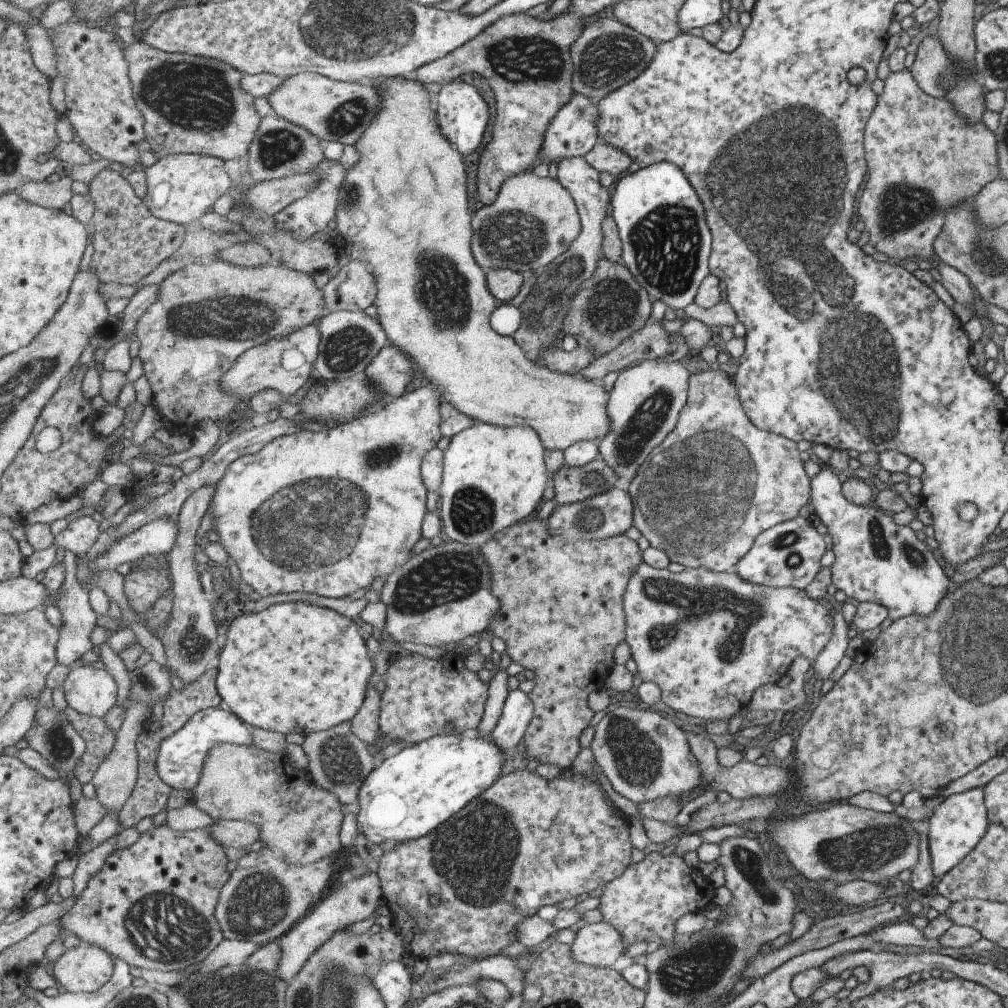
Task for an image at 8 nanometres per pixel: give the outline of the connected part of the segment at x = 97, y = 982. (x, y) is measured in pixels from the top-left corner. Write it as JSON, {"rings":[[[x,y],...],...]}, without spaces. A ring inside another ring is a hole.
{"rings":[[[97,945],[73,947],[64,950],[52,972],[64,992],[93,994],[113,978],[116,958]]]}

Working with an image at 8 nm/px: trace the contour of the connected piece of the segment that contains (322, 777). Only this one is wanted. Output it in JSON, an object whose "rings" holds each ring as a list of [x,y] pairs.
{"rings":[[[349,719],[324,731],[309,732],[300,745],[308,760],[306,770],[310,778],[321,788],[334,792],[343,804],[358,801],[364,780],[379,765],[375,764],[369,746],[354,733],[352,726],[353,720]]]}

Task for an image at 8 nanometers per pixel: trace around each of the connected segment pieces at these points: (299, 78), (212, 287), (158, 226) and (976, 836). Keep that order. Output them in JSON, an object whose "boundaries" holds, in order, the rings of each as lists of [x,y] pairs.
{"boundaries":[[[[301,73],[284,80],[268,97],[275,114],[306,128],[321,141],[355,144],[380,114],[382,93],[368,82],[338,81],[319,73]]],[[[217,258],[208,265],[191,263],[182,269],[171,273],[159,284],[158,299],[155,303],[151,304],[139,318],[137,326],[135,326],[134,338],[140,343],[139,354],[143,366],[143,374],[150,383],[153,390],[153,404],[162,412],[166,420],[166,427],[178,432],[191,432],[193,428],[198,425],[199,421],[205,419],[213,419],[214,421],[221,420],[221,418],[233,418],[233,410],[237,408],[237,402],[241,397],[236,395],[228,395],[220,387],[220,380],[223,379],[224,372],[228,371],[235,363],[236,360],[243,356],[244,352],[251,350],[253,347],[259,346],[264,342],[290,335],[292,332],[305,328],[306,326],[318,324],[319,320],[327,314],[325,307],[324,292],[322,288],[319,289],[313,284],[312,275],[302,273],[296,269],[289,267],[280,267],[277,264],[269,264],[265,267],[238,267],[233,261],[225,261],[224,259]]],[[[105,168],[88,183],[95,209],[90,224],[92,268],[102,282],[135,284],[171,258],[185,240],[185,226],[156,217],[119,171]]],[[[974,787],[964,792],[947,796],[932,808],[927,820],[928,851],[930,869],[935,878],[943,876],[981,840],[988,826],[984,805],[984,792],[981,787]]]]}

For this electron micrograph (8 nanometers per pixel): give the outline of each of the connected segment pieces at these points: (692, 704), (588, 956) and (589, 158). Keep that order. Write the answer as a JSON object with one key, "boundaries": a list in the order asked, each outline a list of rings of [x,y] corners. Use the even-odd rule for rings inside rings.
{"boundaries":[[[[643,560],[636,566],[636,571],[629,575],[623,593],[623,609],[626,624],[624,640],[627,642],[630,657],[635,661],[636,672],[641,677],[642,682],[651,681],[657,684],[661,693],[661,704],[665,704],[666,709],[671,713],[682,718],[693,716],[693,718],[701,718],[701,720],[708,720],[708,722],[714,720],[727,721],[735,712],[747,708],[753,691],[757,687],[774,686],[779,682],[785,676],[793,658],[804,656],[812,663],[821,649],[828,643],[834,625],[834,620],[832,616],[829,616],[829,612],[815,599],[809,598],[804,589],[766,587],[765,585],[748,583],[738,577],[735,570],[716,573],[704,568],[690,569],[685,567],[679,573],[671,573],[668,569],[656,569],[649,566]]],[[[602,920],[581,923],[574,928],[574,933],[572,955],[579,964],[609,967],[625,949],[617,930]]],[[[597,140],[583,157],[586,163],[598,173],[607,172],[613,178],[616,178],[619,172],[623,172],[632,162],[624,152],[601,140]]]]}

